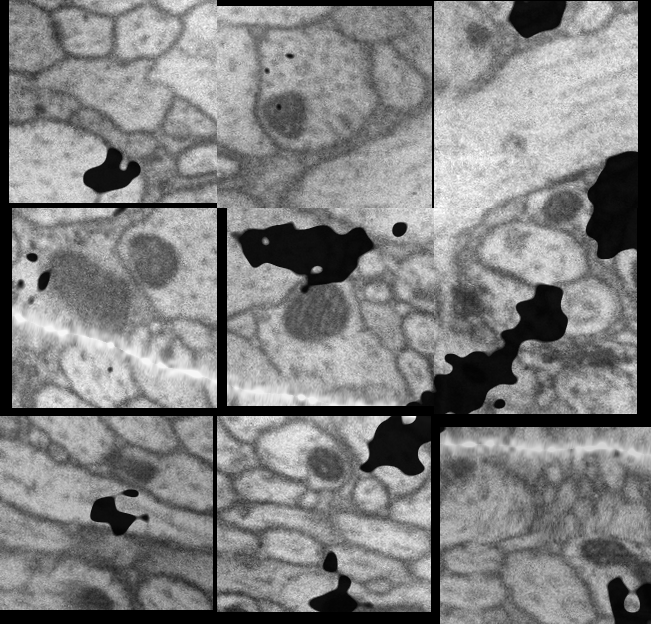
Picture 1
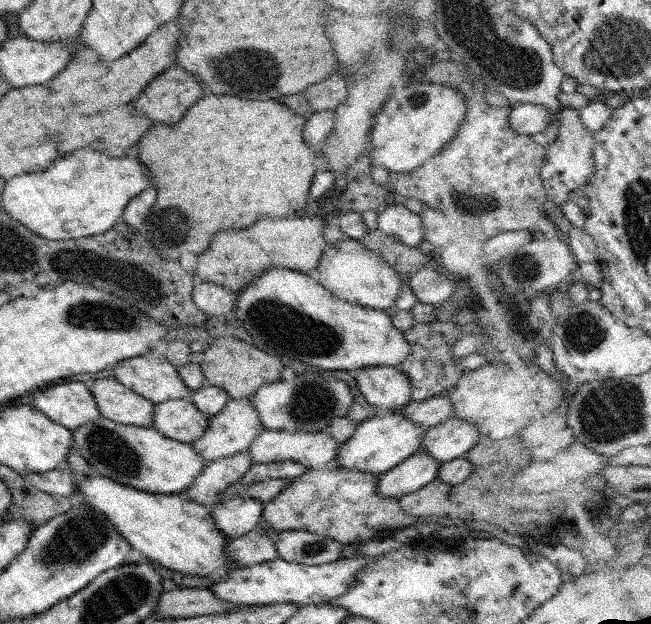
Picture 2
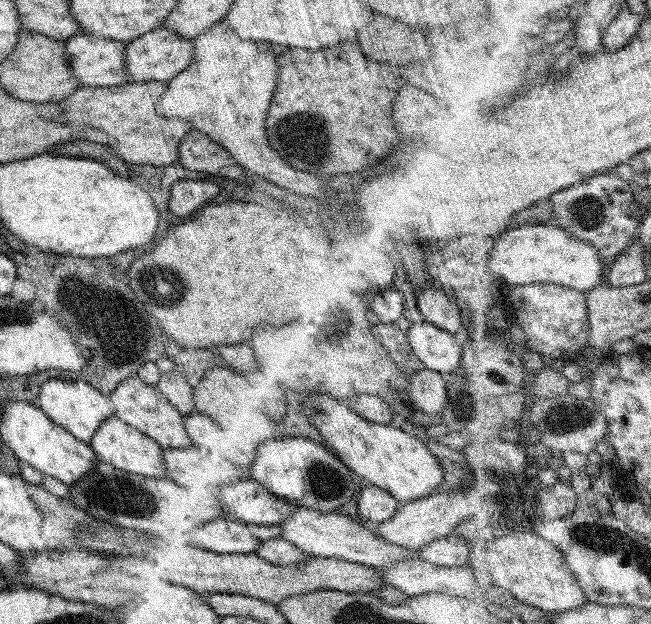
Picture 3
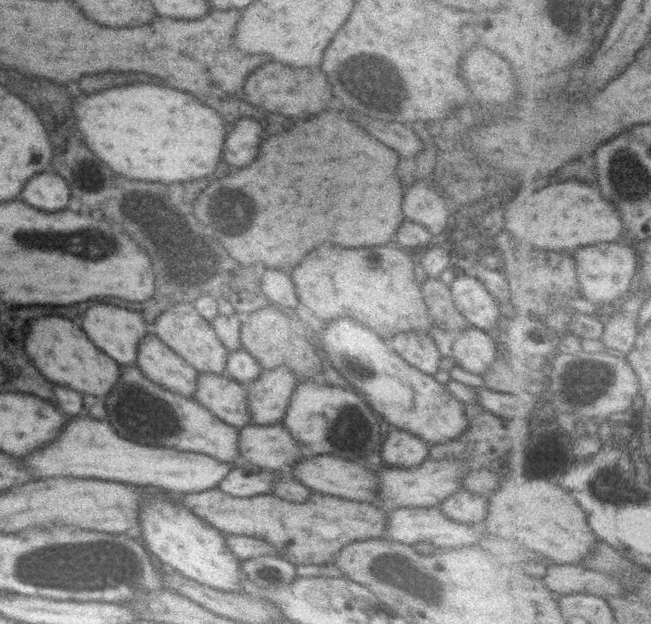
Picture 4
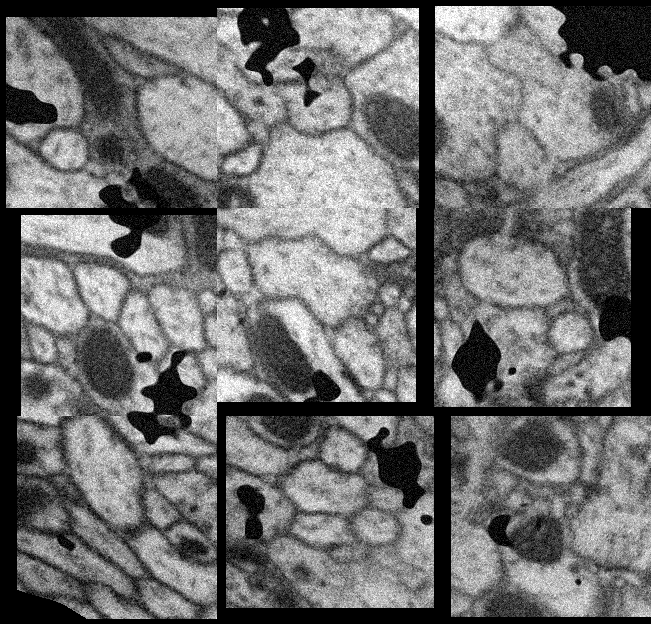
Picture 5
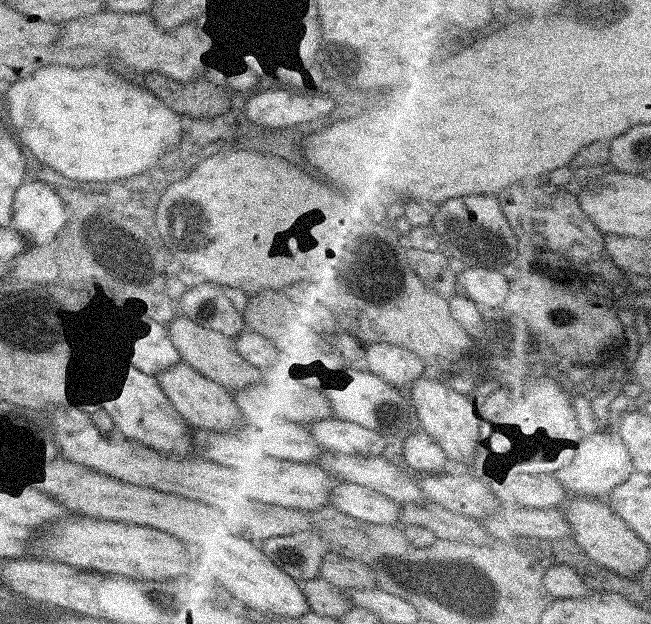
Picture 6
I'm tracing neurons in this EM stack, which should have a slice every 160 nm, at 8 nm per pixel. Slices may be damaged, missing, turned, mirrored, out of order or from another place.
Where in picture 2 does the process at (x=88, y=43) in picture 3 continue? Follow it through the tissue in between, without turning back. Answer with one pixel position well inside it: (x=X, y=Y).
(x=22, y=63)

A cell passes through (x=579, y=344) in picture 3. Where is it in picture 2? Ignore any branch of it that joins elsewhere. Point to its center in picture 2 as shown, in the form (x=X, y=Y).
(x=526, y=118)

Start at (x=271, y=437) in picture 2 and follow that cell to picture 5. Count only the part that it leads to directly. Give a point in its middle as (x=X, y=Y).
(x=242, y=449)

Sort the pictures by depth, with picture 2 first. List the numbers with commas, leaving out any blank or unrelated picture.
2, 5, 4, 3, 1, 6

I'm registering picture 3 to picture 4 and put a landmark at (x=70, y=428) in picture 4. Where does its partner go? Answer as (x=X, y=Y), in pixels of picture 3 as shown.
(x=24, y=502)

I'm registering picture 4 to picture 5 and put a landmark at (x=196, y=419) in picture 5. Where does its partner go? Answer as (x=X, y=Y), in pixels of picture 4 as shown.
(x=235, y=441)

